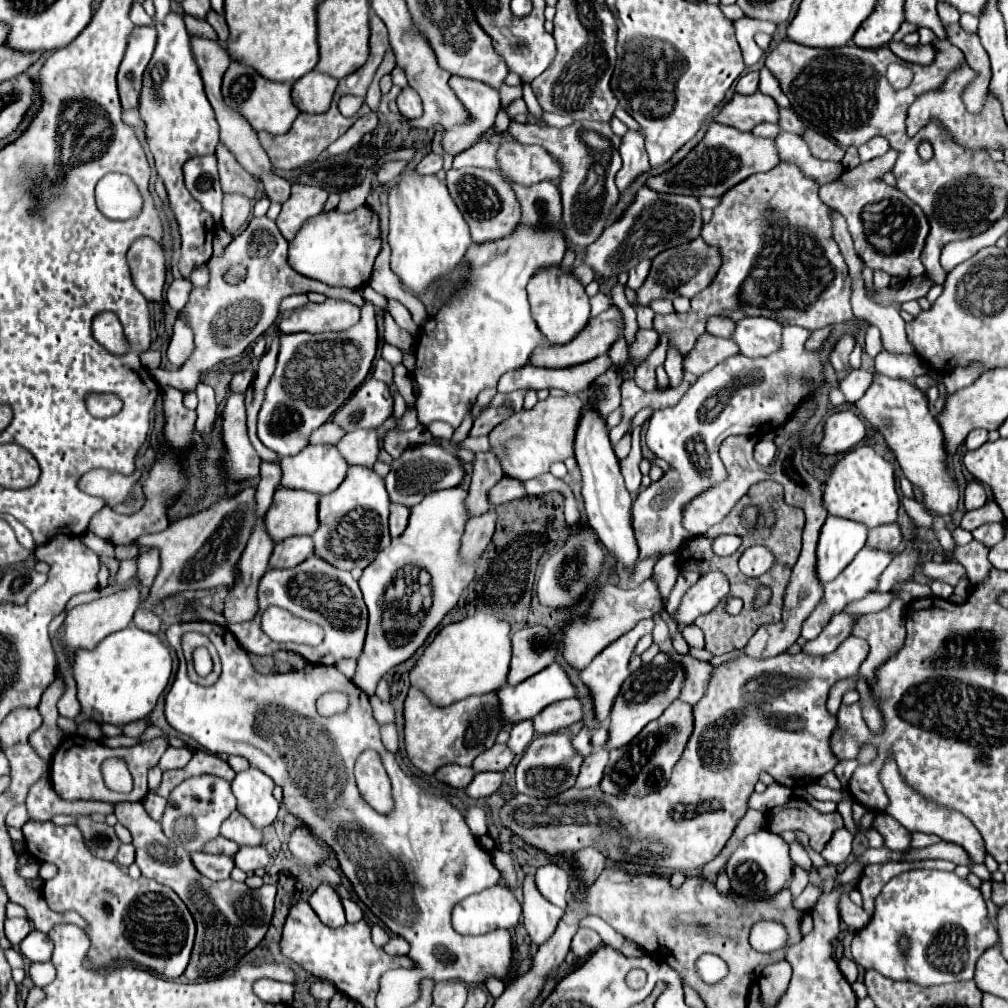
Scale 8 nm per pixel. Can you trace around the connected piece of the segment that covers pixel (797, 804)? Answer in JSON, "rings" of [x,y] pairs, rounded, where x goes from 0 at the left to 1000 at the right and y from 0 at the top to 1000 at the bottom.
{"rings":[[[786,791],[780,799],[766,801],[762,805],[762,824],[776,826],[776,824],[796,824],[804,832],[804,840],[813,846],[817,838],[823,834],[829,822],[837,820],[835,811],[831,805],[827,807],[813,807],[798,793]]]}

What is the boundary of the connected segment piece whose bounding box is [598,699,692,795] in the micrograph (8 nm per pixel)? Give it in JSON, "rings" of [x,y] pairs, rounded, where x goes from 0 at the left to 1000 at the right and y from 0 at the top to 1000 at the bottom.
{"rings":[[[669,695],[665,701],[659,703],[655,713],[649,713],[623,737],[623,741],[615,741],[611,745],[605,745],[603,761],[599,763],[599,771],[595,775],[595,783],[603,789],[643,789],[659,781],[665,773],[667,761],[675,753],[679,745],[679,737],[683,735],[683,729],[687,727],[687,701],[677,695]]]}

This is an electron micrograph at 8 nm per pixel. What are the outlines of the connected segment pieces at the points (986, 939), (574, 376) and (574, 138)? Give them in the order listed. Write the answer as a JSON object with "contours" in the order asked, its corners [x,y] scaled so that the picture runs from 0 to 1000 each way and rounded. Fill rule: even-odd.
{"contours":[[[[899,864],[883,872],[875,886],[869,890],[869,904],[863,916],[847,926],[845,949],[857,961],[893,961],[893,973],[903,973],[911,977],[933,977],[944,973],[960,973],[966,969],[966,957],[970,949],[990,936],[988,918],[980,912],[978,896],[972,882],[960,878],[946,866],[937,864]],[[893,930],[903,932],[903,943],[895,947]]],[[[595,352],[583,360],[575,360],[569,364],[545,366],[520,362],[512,368],[504,368],[494,378],[496,390],[508,390],[514,386],[558,386],[562,390],[575,390],[587,382],[591,374],[595,374],[607,358],[603,352]]],[[[512,120],[506,122],[508,136],[518,144],[538,144],[542,146],[554,162],[560,166],[560,176],[556,180],[558,191],[558,223],[565,243],[581,245],[595,235],[599,225],[603,223],[603,213],[613,199],[613,189],[609,184],[609,174],[617,166],[617,158],[613,152],[615,136],[605,128],[605,122],[591,122],[591,120],[569,120],[563,126],[546,126],[546,124],[532,124],[522,122],[516,124]]]]}

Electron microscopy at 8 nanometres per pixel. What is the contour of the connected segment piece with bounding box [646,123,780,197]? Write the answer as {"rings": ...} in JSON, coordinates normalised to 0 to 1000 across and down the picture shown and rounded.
{"rings":[[[704,122],[700,134],[696,140],[667,168],[643,176],[641,186],[653,191],[677,191],[677,193],[704,193],[704,195],[716,195],[724,186],[732,184],[740,176],[762,170],[774,162],[770,142],[768,138],[748,136],[746,132],[734,132],[728,126]]]}

